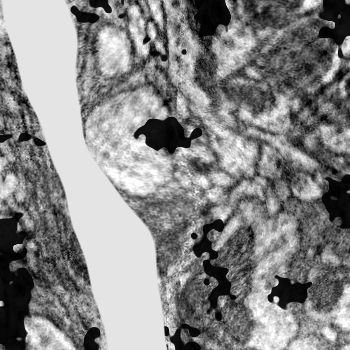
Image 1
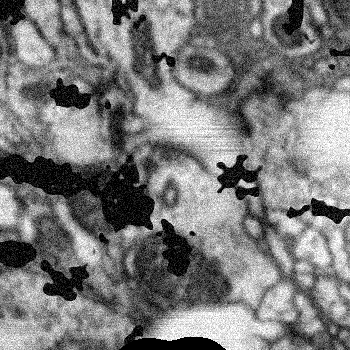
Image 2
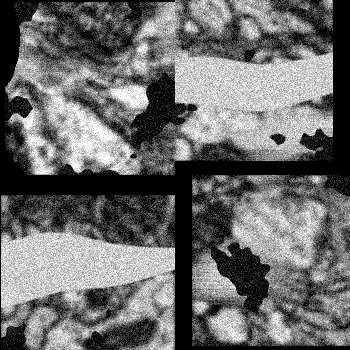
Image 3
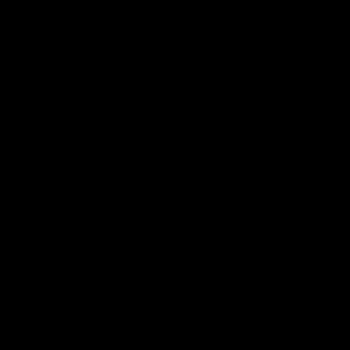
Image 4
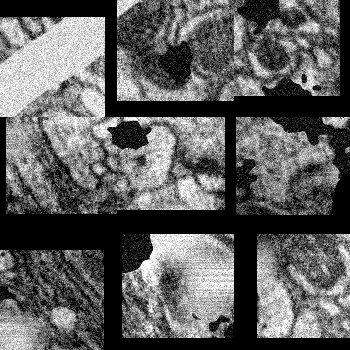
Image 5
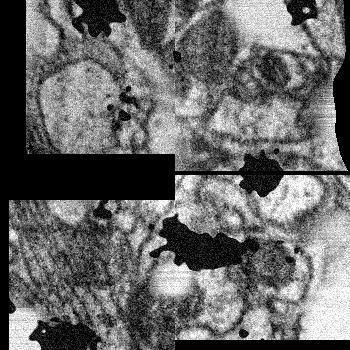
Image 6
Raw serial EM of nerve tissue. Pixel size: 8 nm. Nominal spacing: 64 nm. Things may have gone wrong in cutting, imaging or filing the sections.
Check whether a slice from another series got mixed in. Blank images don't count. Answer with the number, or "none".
none

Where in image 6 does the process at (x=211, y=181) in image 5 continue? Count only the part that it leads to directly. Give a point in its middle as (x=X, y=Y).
(x=231, y=219)

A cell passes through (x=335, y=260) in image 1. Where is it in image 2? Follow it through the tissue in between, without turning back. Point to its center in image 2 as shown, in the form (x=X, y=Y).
(x=288, y=225)

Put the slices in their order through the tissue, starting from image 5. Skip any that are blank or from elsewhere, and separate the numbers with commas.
5, 6, 1, 3, 2

